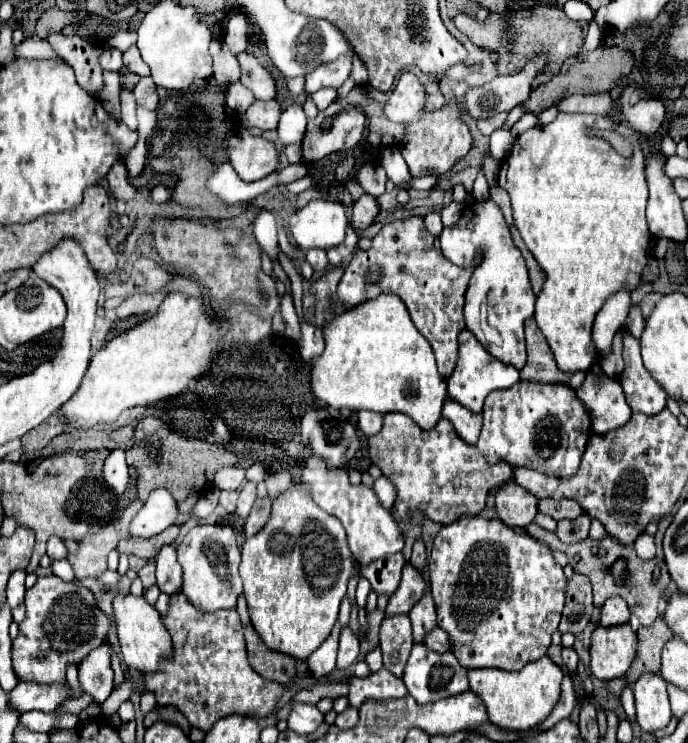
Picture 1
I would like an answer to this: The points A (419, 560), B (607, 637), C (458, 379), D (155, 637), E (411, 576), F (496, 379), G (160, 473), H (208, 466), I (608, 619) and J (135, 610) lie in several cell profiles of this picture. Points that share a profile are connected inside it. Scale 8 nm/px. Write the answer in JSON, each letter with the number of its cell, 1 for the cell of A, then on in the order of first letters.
{"A":1,"B":2,"C":3,"D":4,"E":5,"F":3,"G":6,"H":6,"I":7,"J":4}

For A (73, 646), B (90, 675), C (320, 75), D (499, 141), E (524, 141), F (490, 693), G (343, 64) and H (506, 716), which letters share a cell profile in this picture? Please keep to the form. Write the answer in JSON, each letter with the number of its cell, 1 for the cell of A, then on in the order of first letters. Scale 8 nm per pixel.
{"A":1,"B":2,"C":3,"D":4,"E":5,"F":6,"G":3,"H":6}

